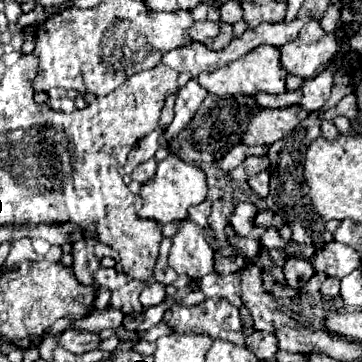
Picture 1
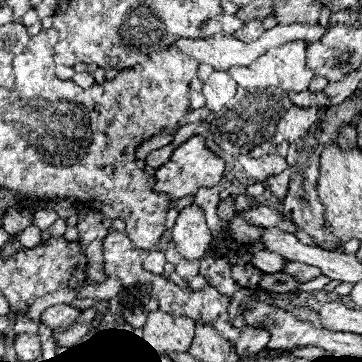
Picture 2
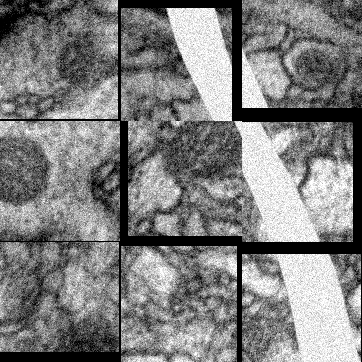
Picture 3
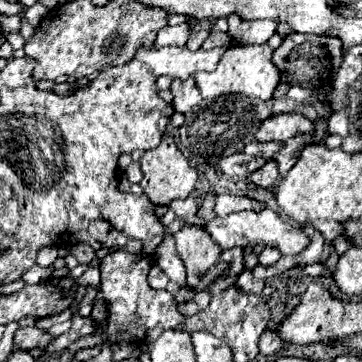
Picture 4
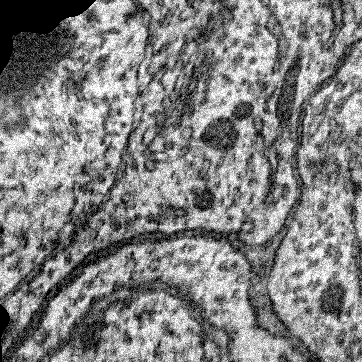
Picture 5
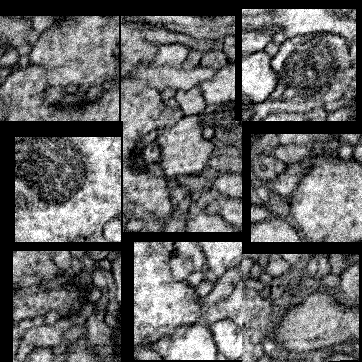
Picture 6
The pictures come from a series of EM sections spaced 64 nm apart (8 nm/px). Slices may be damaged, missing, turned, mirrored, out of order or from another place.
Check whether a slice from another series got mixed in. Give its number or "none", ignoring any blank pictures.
5

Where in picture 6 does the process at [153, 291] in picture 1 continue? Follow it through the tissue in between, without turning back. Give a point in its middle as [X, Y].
[182, 267]

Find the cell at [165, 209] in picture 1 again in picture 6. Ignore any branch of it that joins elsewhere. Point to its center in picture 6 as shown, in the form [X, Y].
[184, 151]

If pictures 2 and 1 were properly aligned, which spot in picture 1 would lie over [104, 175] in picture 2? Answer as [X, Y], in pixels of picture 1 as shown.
[94, 198]

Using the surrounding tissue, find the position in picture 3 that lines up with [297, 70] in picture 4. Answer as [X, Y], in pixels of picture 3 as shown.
[305, 74]

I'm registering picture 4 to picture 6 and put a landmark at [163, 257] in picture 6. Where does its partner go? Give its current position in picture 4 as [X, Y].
[148, 266]

